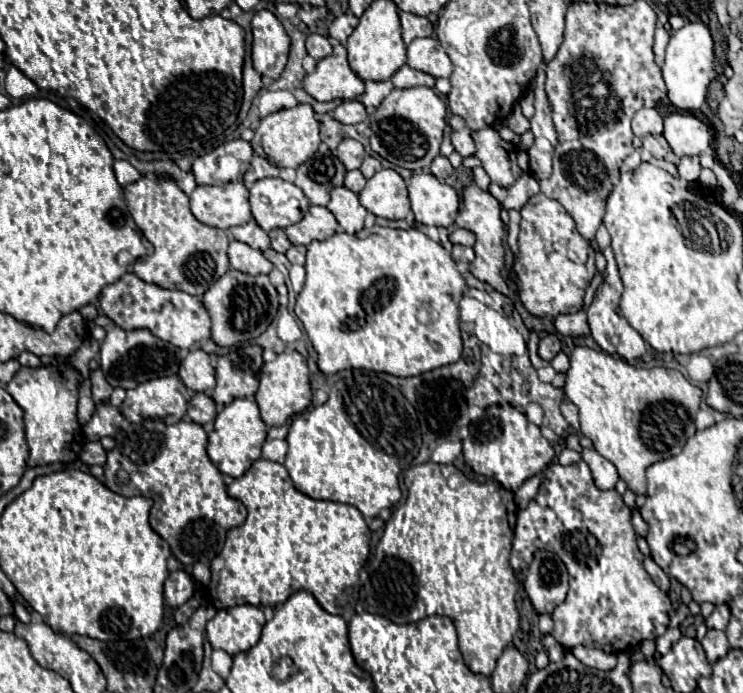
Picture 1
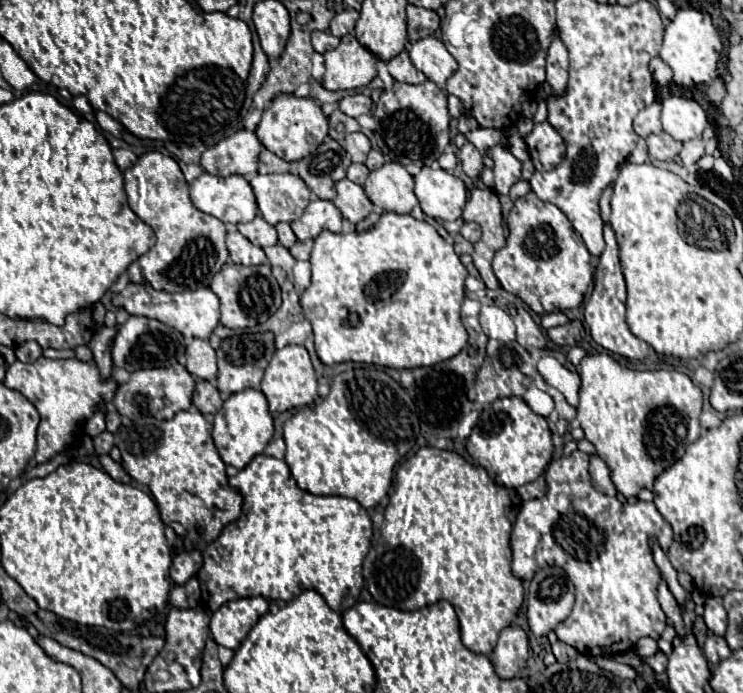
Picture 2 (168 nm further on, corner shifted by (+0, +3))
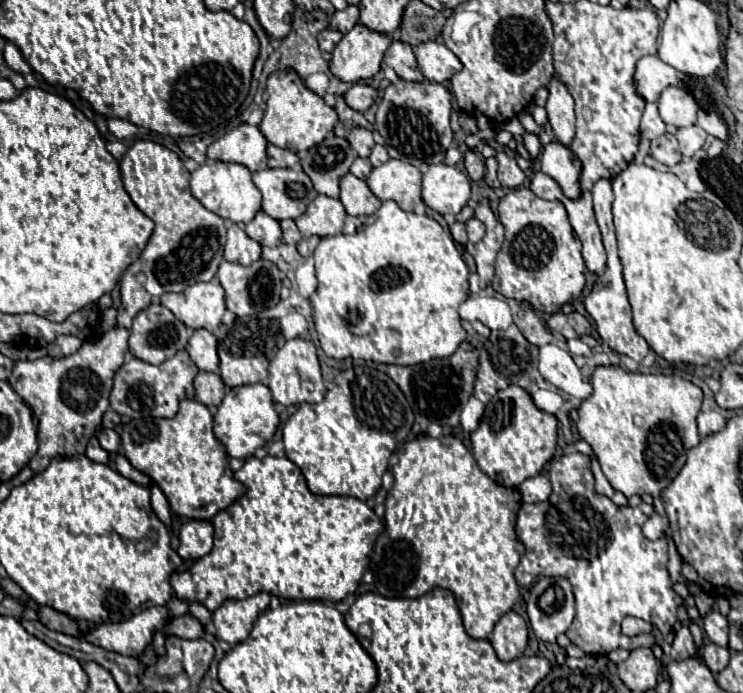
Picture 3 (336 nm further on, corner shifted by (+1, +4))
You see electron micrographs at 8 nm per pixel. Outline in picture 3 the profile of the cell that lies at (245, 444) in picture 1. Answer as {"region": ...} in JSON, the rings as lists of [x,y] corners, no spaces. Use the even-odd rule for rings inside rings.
{"region":[[[248,384],[232,388],[222,404],[218,406],[218,412],[214,416],[214,436],[224,444],[226,454],[230,458],[246,460],[254,454],[256,448],[262,448],[266,442],[272,440],[276,428],[278,428],[278,414],[274,412],[272,396],[268,386],[264,384]]]}

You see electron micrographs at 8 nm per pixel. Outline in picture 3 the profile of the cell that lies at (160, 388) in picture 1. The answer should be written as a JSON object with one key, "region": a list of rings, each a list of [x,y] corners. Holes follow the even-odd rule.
{"region":[[[178,352],[172,360],[162,362],[160,366],[142,364],[142,360],[128,360],[114,376],[114,388],[110,392],[110,406],[126,418],[174,418],[178,404],[182,400],[194,398],[192,380],[198,374],[194,362],[186,352]]]}

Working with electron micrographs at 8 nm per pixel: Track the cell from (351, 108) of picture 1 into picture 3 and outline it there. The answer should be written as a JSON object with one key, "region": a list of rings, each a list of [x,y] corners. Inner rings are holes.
{"region":[[[354,84],[346,94],[344,94],[344,100],[346,104],[352,108],[352,110],[358,110],[358,112],[366,112],[374,100],[378,98],[378,92],[368,86],[368,84]]]}

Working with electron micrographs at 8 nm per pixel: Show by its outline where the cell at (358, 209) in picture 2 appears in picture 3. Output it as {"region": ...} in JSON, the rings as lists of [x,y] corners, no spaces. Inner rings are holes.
{"region":[[[346,174],[340,180],[340,202],[350,216],[372,216],[380,208],[380,200],[370,192],[368,184],[354,174]]]}

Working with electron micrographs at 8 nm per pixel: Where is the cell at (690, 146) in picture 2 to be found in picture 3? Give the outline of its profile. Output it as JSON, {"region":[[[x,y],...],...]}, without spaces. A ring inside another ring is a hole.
{"region":[[[690,126],[690,128],[678,128],[678,130],[674,130],[674,136],[680,142],[680,152],[684,156],[694,156],[694,152],[704,146],[708,134],[700,126]]]}

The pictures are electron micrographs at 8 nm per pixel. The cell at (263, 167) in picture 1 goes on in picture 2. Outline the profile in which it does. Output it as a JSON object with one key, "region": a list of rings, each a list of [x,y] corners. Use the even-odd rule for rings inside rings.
{"region":[[[263,149],[259,155],[259,173],[289,173],[291,171],[291,163],[283,161],[281,157],[277,157],[275,153]]]}

